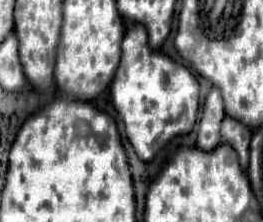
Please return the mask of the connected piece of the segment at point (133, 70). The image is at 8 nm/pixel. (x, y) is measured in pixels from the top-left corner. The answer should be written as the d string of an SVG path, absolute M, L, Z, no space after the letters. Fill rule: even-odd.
M143 26L127 28L121 50L121 64L111 84L111 100L125 122L127 140L139 160L151 162L175 136L185 136L193 130L199 110L199 84L185 66L149 48Z

